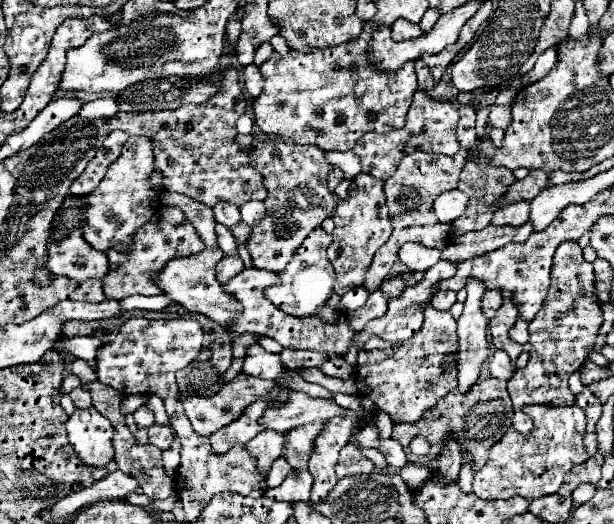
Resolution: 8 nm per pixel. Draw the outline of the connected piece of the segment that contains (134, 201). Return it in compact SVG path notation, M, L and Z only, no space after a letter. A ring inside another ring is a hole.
M129 137L129 141L123 145L121 157L111 163L103 181L87 197L87 207L75 205L61 209L61 221L55 225L53 241L59 243L61 239L67 237L69 229L81 227L83 239L91 247L103 253L107 249L127 253L137 229L151 219L160 205L160 201L155 201L159 199L159 193L151 189L151 173L153 173L153 143L145 137ZM81 219L85 219L83 225Z

